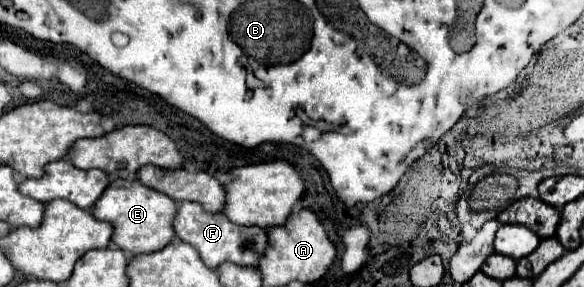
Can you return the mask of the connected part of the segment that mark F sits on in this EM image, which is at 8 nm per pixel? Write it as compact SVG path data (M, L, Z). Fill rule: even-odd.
M184 201L178 207L176 223L174 223L176 235L184 243L192 243L192 247L198 249L202 261L210 269L218 269L220 263L236 263L240 267L256 267L264 255L264 249L268 245L268 231L262 227L244 227L232 223L224 213L208 213L200 207L200 203Z

